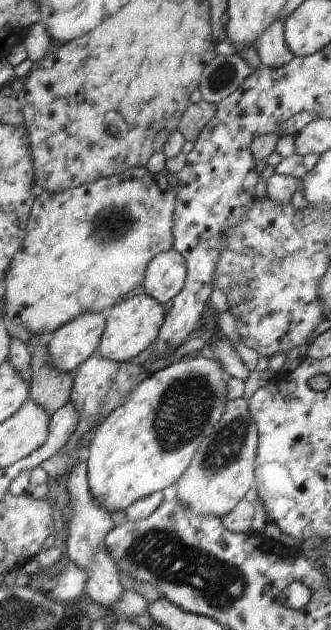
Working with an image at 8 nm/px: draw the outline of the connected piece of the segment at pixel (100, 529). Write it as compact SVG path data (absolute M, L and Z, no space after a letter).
M85 456L76 464L67 479L67 491L71 495L71 503L66 510L66 546L63 548L68 559L79 568L84 568L87 580L85 585L86 601L112 607L122 599L125 590L119 580L119 569L106 549L105 537L116 527L108 513L92 496L89 490L87 463Z

